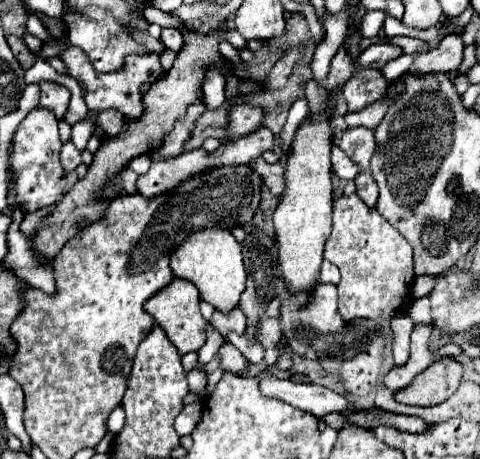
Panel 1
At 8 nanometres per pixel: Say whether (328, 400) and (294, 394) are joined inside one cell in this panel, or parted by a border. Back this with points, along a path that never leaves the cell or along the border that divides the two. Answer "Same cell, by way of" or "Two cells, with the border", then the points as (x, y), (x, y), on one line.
Same cell, by way of (303, 393)

